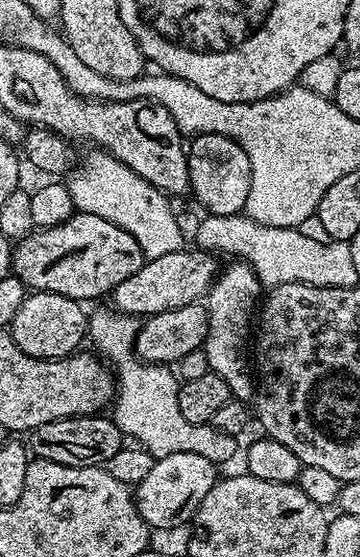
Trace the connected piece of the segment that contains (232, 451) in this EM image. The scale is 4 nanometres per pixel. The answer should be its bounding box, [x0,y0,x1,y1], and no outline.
[87,307,240,465]

